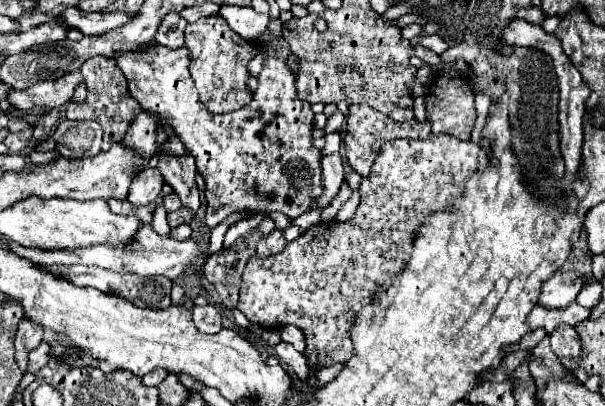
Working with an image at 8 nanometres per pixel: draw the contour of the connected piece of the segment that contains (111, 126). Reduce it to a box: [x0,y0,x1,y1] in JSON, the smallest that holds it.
[66,56,142,150]

